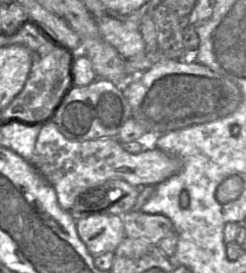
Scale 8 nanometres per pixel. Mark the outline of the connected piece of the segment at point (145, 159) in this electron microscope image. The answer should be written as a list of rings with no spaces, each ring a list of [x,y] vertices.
[[[53,121],[41,128],[32,164],[55,189],[59,206],[72,214],[76,214],[77,209],[86,204],[90,193],[103,189],[101,185],[108,181],[122,180],[141,189],[147,185],[157,185],[182,169],[182,162],[177,156],[155,147],[140,154],[131,154],[122,148],[117,138],[69,140]]]

